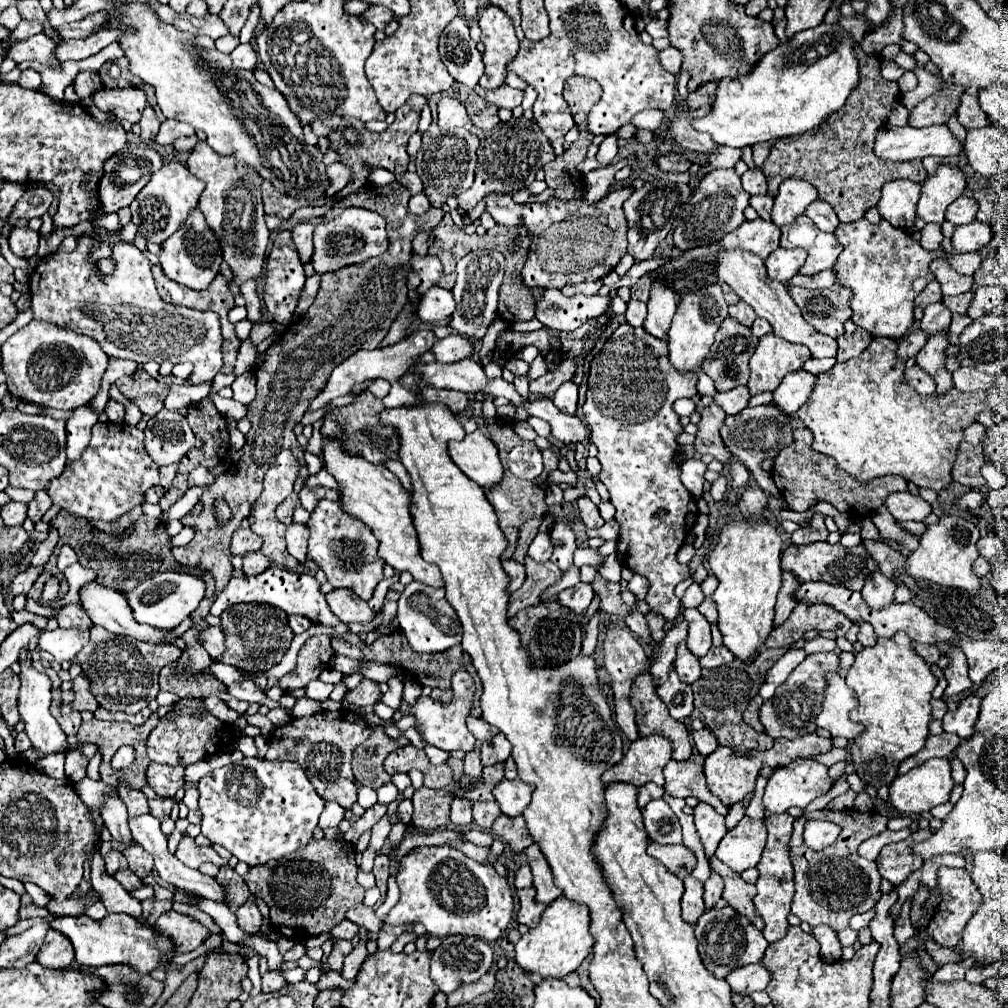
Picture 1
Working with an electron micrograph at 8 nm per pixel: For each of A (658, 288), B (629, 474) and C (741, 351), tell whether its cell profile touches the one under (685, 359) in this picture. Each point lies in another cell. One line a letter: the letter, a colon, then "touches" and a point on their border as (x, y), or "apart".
A: touches (671, 318)
B: touches (671, 362)
C: touches (712, 343)

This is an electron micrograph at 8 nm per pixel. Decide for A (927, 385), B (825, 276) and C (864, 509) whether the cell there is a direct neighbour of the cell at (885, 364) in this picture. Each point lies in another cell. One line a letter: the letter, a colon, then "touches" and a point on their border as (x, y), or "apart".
A: touches (913, 388)
B: apart
C: touches (844, 469)

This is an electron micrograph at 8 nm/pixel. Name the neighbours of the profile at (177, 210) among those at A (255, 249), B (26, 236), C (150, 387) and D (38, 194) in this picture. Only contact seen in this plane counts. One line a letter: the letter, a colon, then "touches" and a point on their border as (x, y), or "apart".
A: touches (199, 179)
B: apart
C: apart
D: apart

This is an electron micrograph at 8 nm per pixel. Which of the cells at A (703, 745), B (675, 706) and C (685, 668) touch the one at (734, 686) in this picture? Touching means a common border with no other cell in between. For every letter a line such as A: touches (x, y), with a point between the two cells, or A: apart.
A: touches (713, 735)
B: touches (692, 702)
C: touches (698, 677)

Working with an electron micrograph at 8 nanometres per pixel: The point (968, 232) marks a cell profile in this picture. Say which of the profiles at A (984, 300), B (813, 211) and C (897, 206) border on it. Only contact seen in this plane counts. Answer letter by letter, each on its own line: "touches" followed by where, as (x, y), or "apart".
A: apart
B: apart
C: apart

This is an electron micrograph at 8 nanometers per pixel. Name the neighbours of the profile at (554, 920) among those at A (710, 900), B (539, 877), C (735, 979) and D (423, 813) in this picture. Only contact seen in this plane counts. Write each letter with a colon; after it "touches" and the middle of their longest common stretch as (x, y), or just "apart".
A: apart
B: touches (553, 900)
C: apart
D: apart

